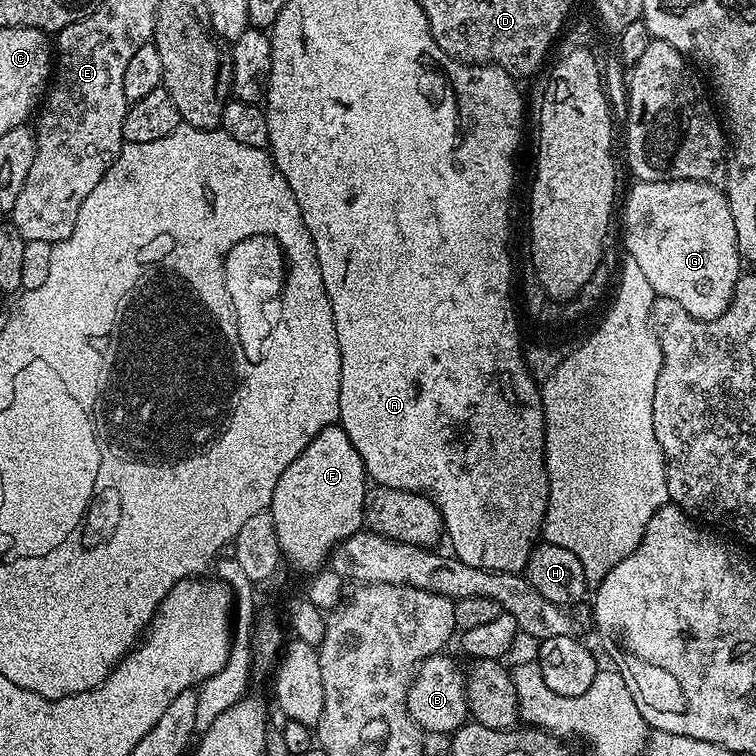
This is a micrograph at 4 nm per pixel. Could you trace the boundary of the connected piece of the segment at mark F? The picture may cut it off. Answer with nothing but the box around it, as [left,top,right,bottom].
[270,423,370,574]

